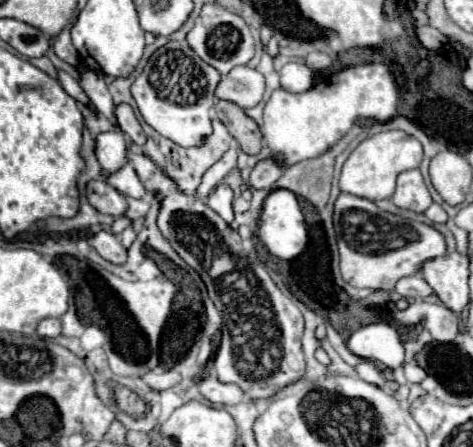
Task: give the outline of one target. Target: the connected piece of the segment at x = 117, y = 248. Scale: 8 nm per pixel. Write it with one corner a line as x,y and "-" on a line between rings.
100,231
92,237
92,247
98,251
100,257
104,257
110,263
122,265
126,263
126,249
120,243
120,237
110,231

